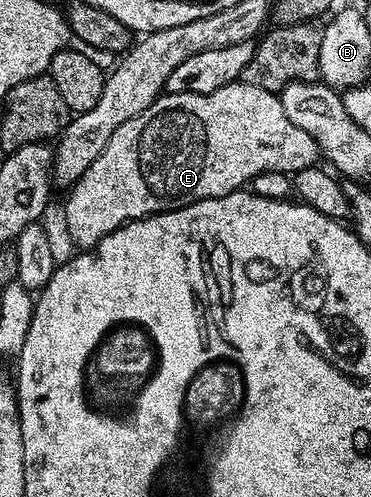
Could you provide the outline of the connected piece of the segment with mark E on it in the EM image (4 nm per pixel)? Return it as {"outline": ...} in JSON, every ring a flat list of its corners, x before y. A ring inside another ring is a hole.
{"outline":[[237,81,222,89,214,89,214,93,209,95,190,93,189,91,186,93,161,93,149,107,142,109,142,113,138,113,138,117,130,117,130,121,126,121,126,125,118,125,118,129,114,129,110,141,106,141,106,149,102,149,102,153,98,153,94,165,90,165,90,169,86,169,86,173,82,173,80,180,67,192,68,200,64,203,64,223,68,226,69,237,80,246,77,248,91,249,97,247,106,236,117,231,124,223,133,223,135,219,144,219,147,215,156,215,160,211,173,211,198,201,226,197,230,193,241,190,245,185,251,184,252,179,258,177,258,173,281,171,295,176,297,171,317,166,321,159,318,141,314,141,314,137,310,137,310,133,298,129,298,125,294,125,294,121,290,121,290,117,286,117,286,109,282,109,282,101,277,92,258,89,258,85,246,85,242,81]]}

